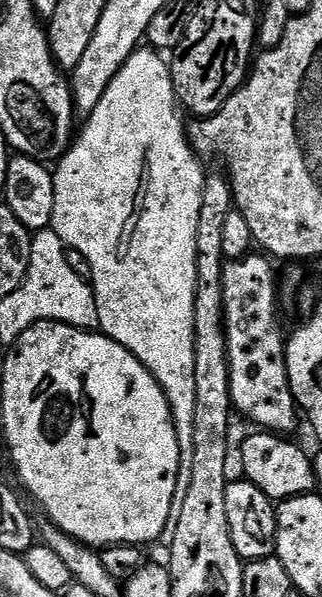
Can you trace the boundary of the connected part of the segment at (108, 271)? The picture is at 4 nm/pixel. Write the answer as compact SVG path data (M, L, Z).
M154 49L134 51L112 79L112 85L108 85L104 97L100 97L96 109L89 112L86 128L83 131L81 128L70 150L53 168L56 205L50 222L50 227L66 242L67 248L71 252L79 251L90 266L88 279L96 297L101 334L131 351L156 377L170 401L182 446L175 508L184 505L188 485L192 485L197 403L198 226L206 180L181 114L169 62Z

